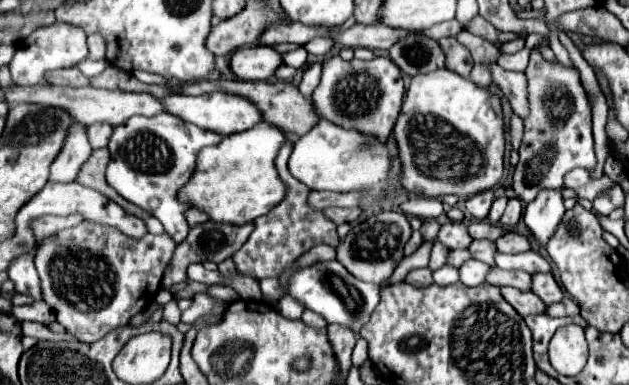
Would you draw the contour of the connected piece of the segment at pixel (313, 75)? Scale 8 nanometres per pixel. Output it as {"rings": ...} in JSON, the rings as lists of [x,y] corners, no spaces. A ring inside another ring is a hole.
{"rings":[[[313,63],[309,69],[305,69],[301,83],[299,83],[299,91],[307,97],[311,97],[311,93],[315,91],[315,87],[319,85],[321,79],[321,63]]]}

